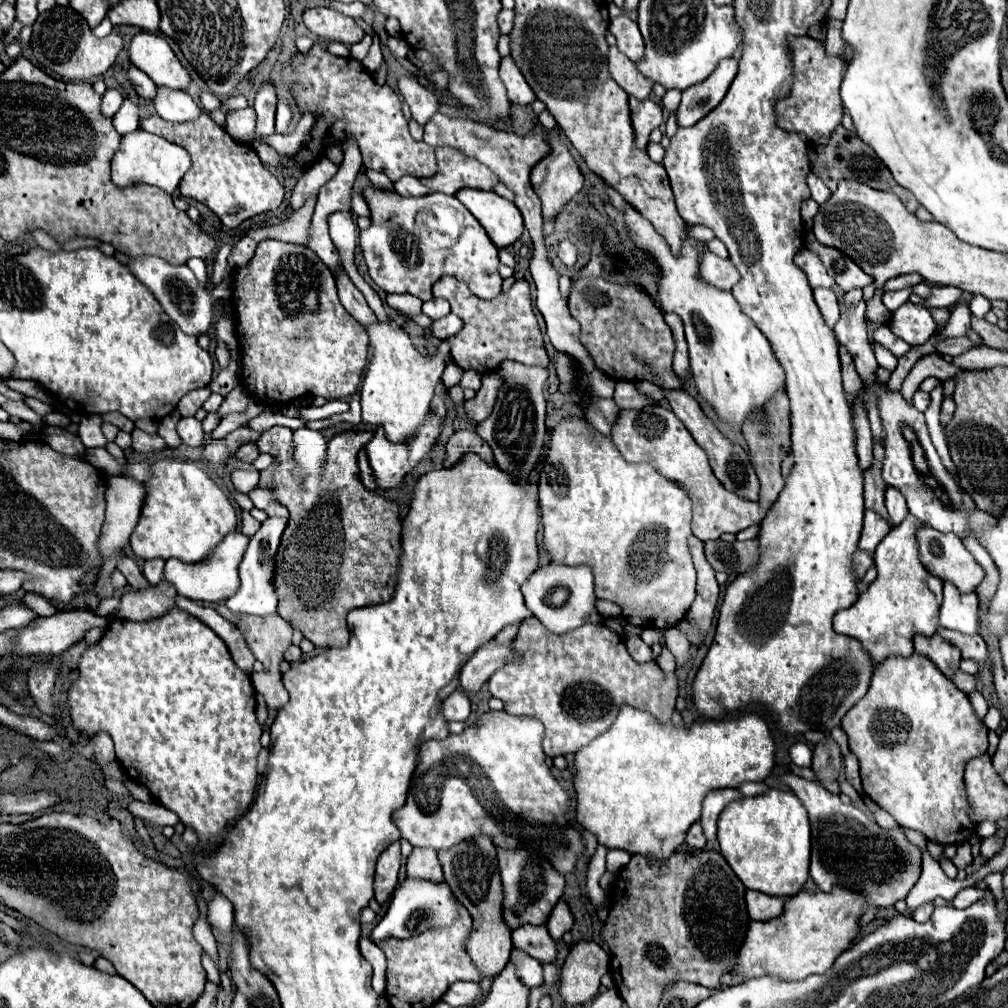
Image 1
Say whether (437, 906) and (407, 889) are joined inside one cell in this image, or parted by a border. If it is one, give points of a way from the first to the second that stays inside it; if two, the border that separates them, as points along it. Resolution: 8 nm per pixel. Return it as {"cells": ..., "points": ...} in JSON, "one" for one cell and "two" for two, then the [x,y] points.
{"cells":"one","points":[[422,896]]}

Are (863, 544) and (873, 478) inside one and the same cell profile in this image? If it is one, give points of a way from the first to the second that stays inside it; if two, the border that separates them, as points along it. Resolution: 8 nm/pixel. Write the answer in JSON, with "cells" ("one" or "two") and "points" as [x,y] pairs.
{"cells":"two","points":[[865,509],[870,509],[874,512],[877,512],[880,516],[882,516],[882,518],[884,518],[884,520],[888,521],[889,527],[891,527]]}

